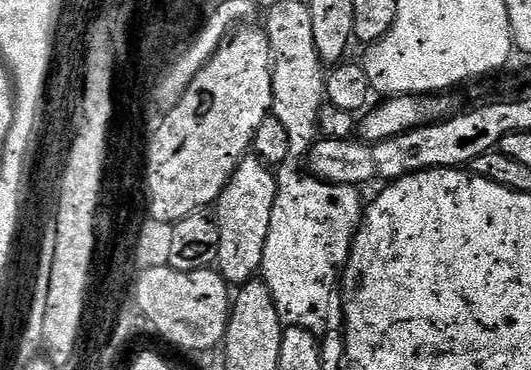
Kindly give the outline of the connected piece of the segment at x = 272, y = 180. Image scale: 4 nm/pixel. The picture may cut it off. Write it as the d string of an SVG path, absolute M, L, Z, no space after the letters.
M248 155L238 163L231 179L220 192L214 206L220 244L216 265L229 286L239 287L259 274L270 230L275 195L276 173L255 155Z

